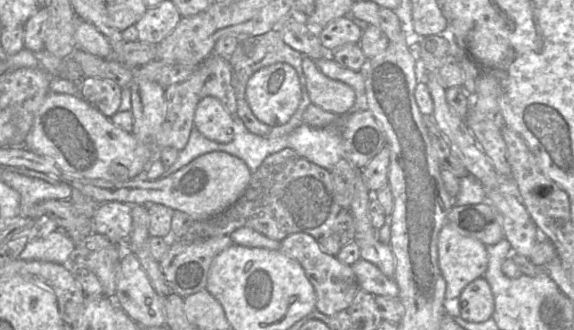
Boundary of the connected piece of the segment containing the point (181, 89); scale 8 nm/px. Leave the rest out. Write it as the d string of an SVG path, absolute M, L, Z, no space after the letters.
M211 54L199 68L185 81L164 88L166 118L156 134L156 144L162 149L173 147L182 150L194 129L194 115L201 99L212 96L233 116L236 114L237 99L231 84L232 68L227 58Z

